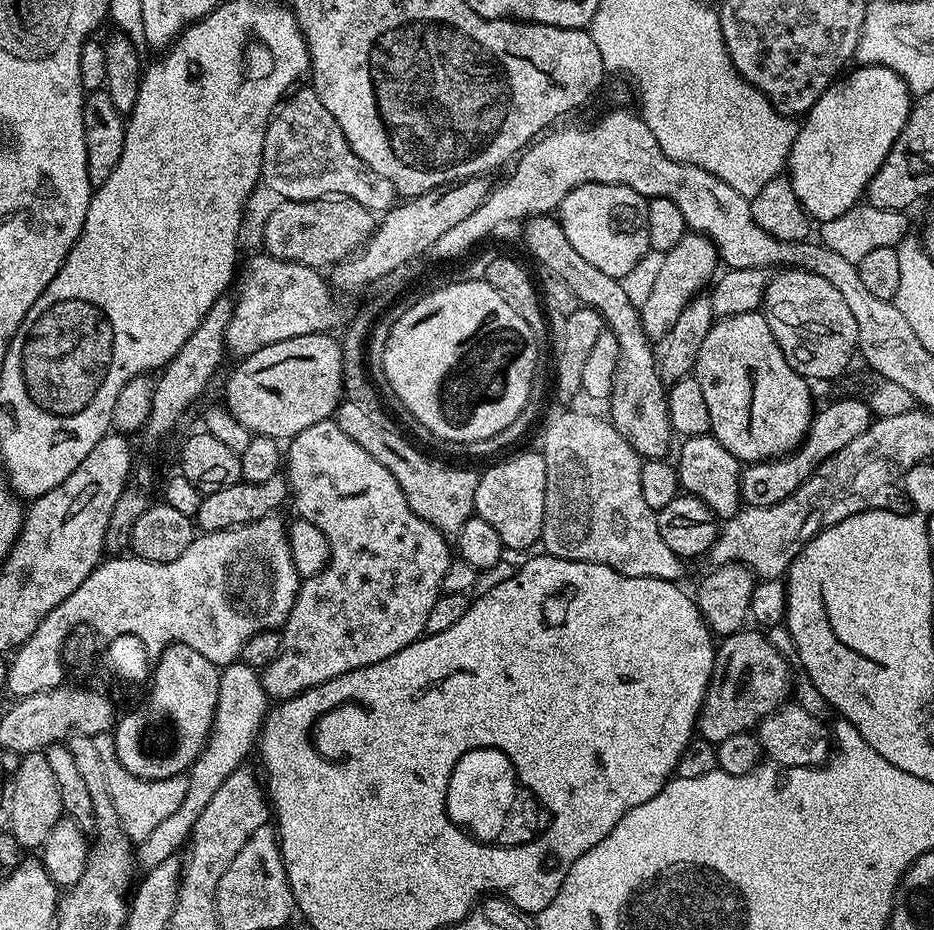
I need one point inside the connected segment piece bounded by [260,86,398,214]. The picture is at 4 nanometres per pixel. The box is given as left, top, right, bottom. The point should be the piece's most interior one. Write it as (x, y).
(305, 157)

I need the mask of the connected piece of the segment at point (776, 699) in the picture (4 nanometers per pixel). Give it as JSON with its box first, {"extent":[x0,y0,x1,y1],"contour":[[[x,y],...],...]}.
{"extent":[698,626,794,746],"contour":[[[748,626],[723,637],[716,649],[712,681],[708,683],[708,693],[704,695],[704,706],[698,717],[699,735],[715,746],[730,738],[730,734],[755,729],[789,699],[794,687],[794,672],[791,671],[788,660],[763,631]]]}

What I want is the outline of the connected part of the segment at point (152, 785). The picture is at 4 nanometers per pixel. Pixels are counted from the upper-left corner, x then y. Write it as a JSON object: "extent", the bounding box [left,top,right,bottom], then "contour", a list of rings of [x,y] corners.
{"extent":[94,732,188,842],"contour":[[[99,732],[94,736],[94,746],[97,747],[98,754],[102,754],[107,766],[107,785],[122,829],[133,841],[139,842],[148,838],[148,834],[182,804],[188,790],[187,777],[148,780],[130,774],[117,758],[115,737],[109,732]]]}

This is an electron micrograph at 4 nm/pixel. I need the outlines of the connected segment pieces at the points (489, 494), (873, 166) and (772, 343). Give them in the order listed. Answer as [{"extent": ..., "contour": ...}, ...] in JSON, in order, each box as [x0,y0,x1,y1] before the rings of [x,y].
[{"extent":[474,451,546,548],"contour":[[[539,451],[520,452],[486,469],[480,476],[474,502],[475,515],[494,526],[505,548],[529,548],[540,544],[546,506],[546,462],[543,455]]]},{"extent":[786,64,914,222],"contour":[[[866,64],[850,72],[833,80],[814,102],[797,127],[788,155],[786,178],[816,222],[834,219],[861,203],[870,178],[896,144],[914,103],[908,83],[886,66]]]},{"extent":[694,310,814,462],"contour":[[[757,310],[754,312],[738,313],[733,316],[717,319],[713,323],[712,329],[709,330],[708,335],[706,335],[705,341],[702,342],[701,350],[698,351],[694,375],[698,386],[702,386],[702,394],[706,398],[706,410],[710,410],[711,435],[715,436],[718,442],[722,442],[722,446],[726,446],[726,450],[730,450],[730,454],[734,454],[736,460],[741,462],[779,460],[781,456],[786,456],[789,452],[794,452],[800,447],[804,436],[808,432],[808,427],[812,425],[812,417],[814,415],[814,407],[812,408],[813,385],[809,383],[801,372],[794,370],[794,366],[778,346],[774,334],[770,330],[770,322],[764,317],[763,311]]]}]

